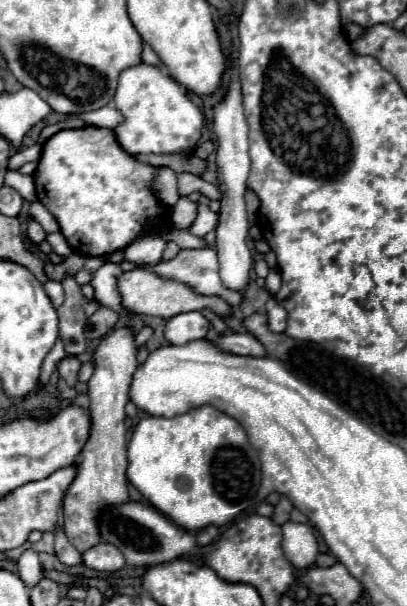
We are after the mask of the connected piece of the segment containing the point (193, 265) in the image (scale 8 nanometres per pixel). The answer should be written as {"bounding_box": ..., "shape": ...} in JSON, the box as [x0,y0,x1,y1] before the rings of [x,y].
{"bounding_box":[154,249,242,305],"shape":[[[182,249],[174,259],[156,265],[154,273],[162,279],[184,283],[198,295],[220,297],[230,305],[242,301],[240,293],[232,293],[220,283],[218,255],[214,249]]]}

